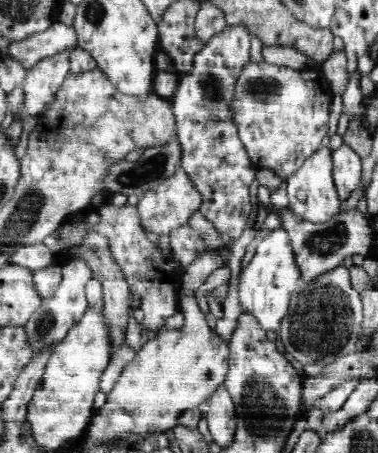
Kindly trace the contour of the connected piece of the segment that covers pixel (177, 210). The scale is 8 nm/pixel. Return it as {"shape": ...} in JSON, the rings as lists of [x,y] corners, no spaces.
{"shape":[[[179,166],[174,176],[154,186],[152,190],[144,192],[135,207],[138,221],[140,221],[140,230],[146,238],[156,241],[160,236],[170,236],[171,232],[174,232],[180,225],[187,224],[187,219],[199,206],[200,198],[192,186],[192,181]]]}

